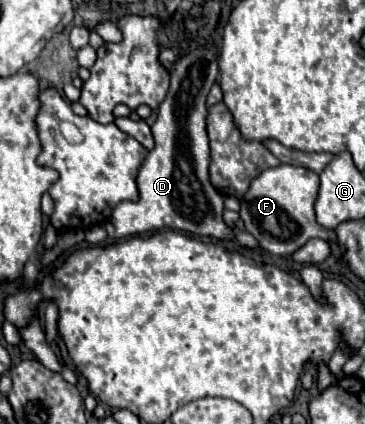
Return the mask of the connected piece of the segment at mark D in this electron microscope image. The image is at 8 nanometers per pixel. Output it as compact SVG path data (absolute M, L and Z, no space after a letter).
M199 48L181 60L175 62L171 72L171 86L157 110L157 120L151 126L155 148L147 154L143 160L143 166L137 174L137 188L139 188L139 200L137 202L121 202L111 218L105 223L108 237L129 238L135 234L145 234L151 230L181 230L189 232L191 236L213 236L219 240L233 238L233 230L223 220L223 198L209 182L209 140L205 130L205 118L207 118L207 94L217 80L219 68L217 68L219 56L213 48Z

